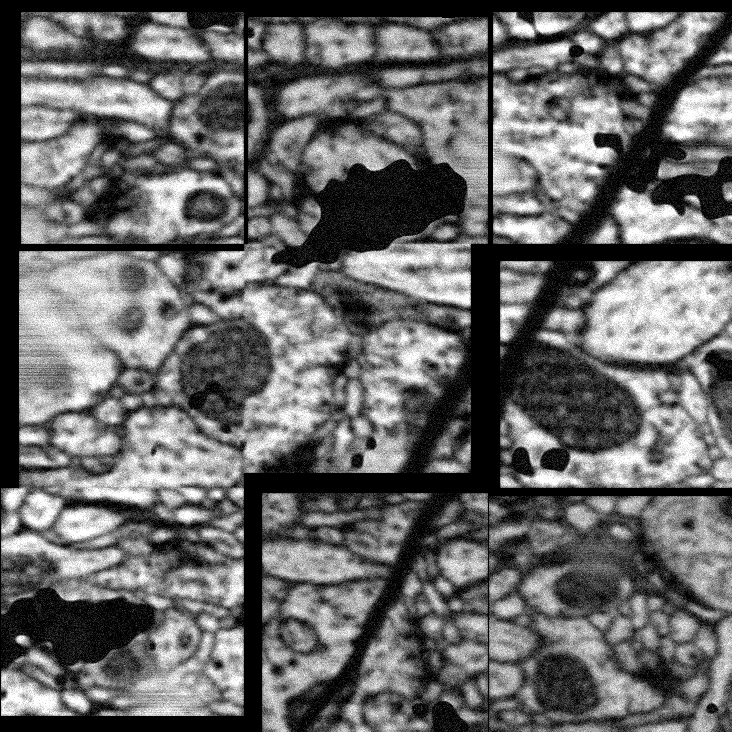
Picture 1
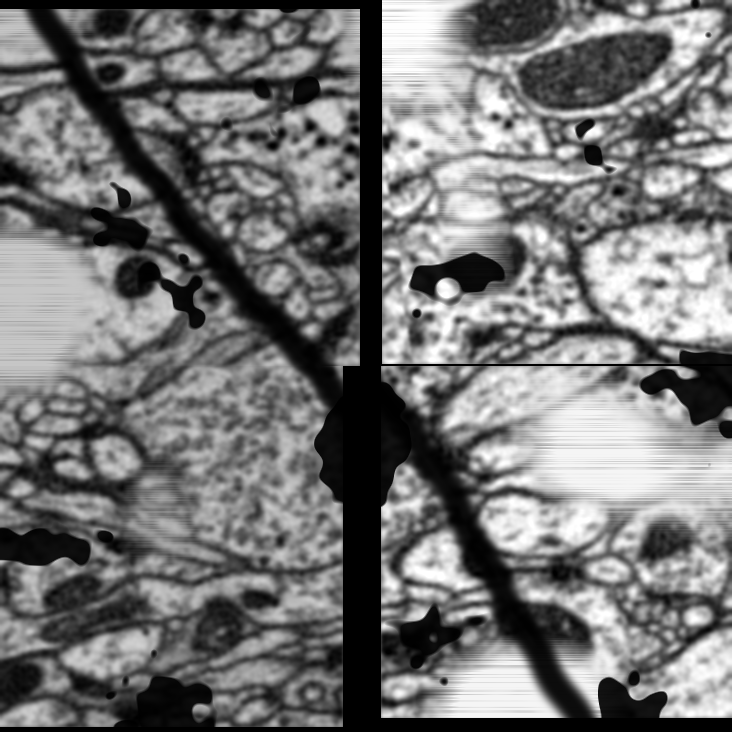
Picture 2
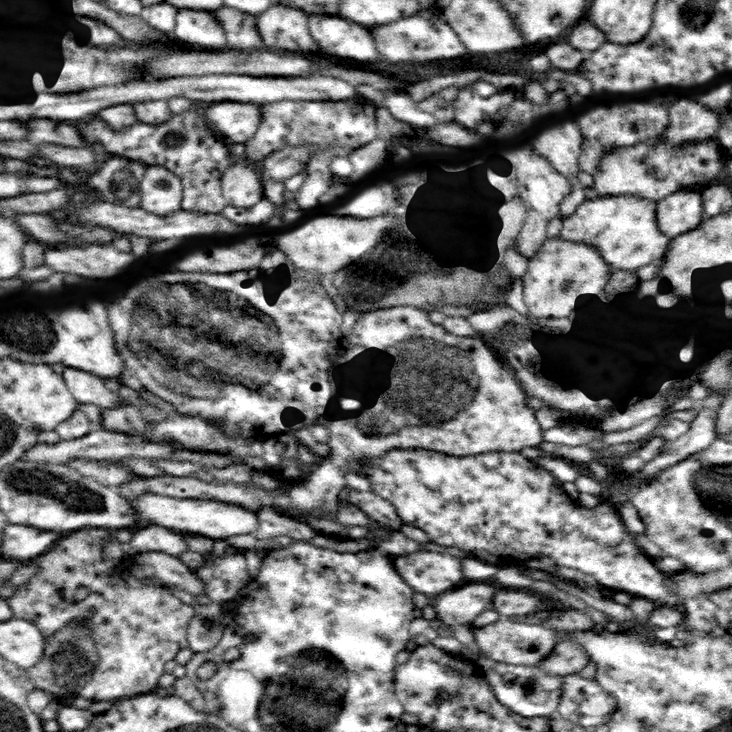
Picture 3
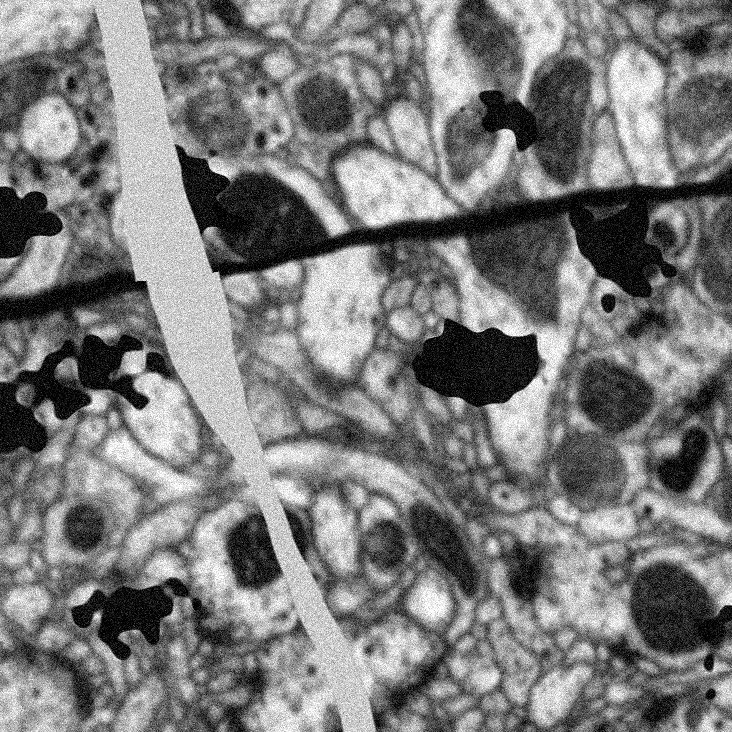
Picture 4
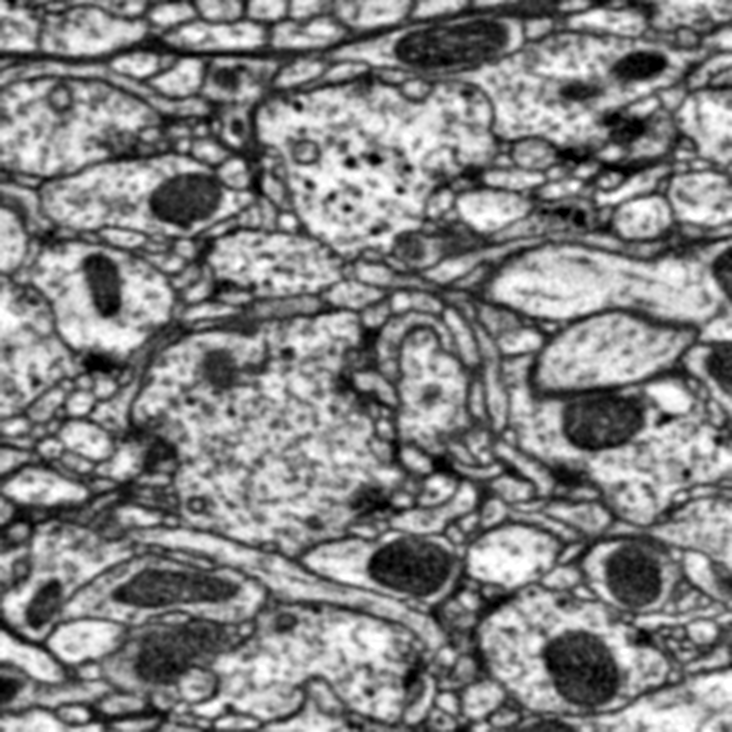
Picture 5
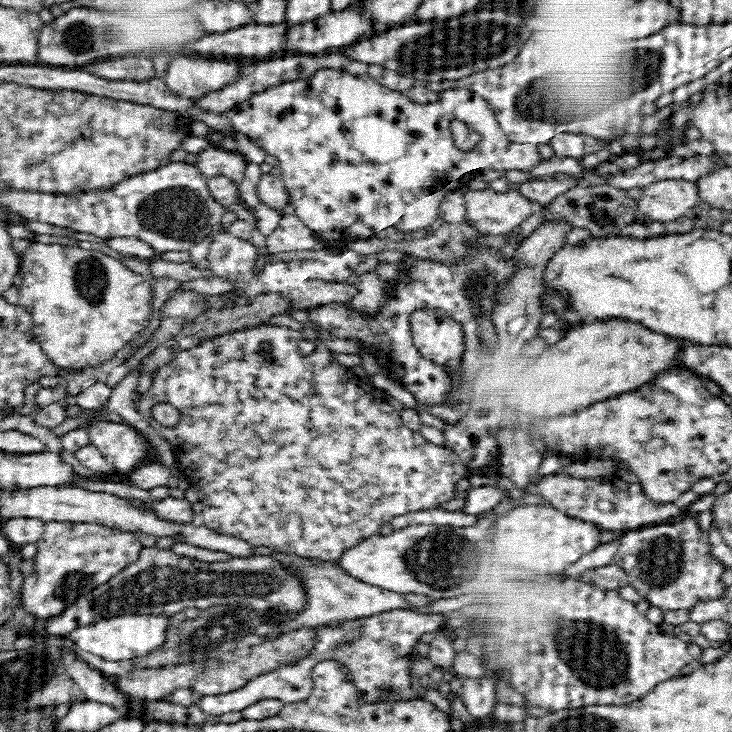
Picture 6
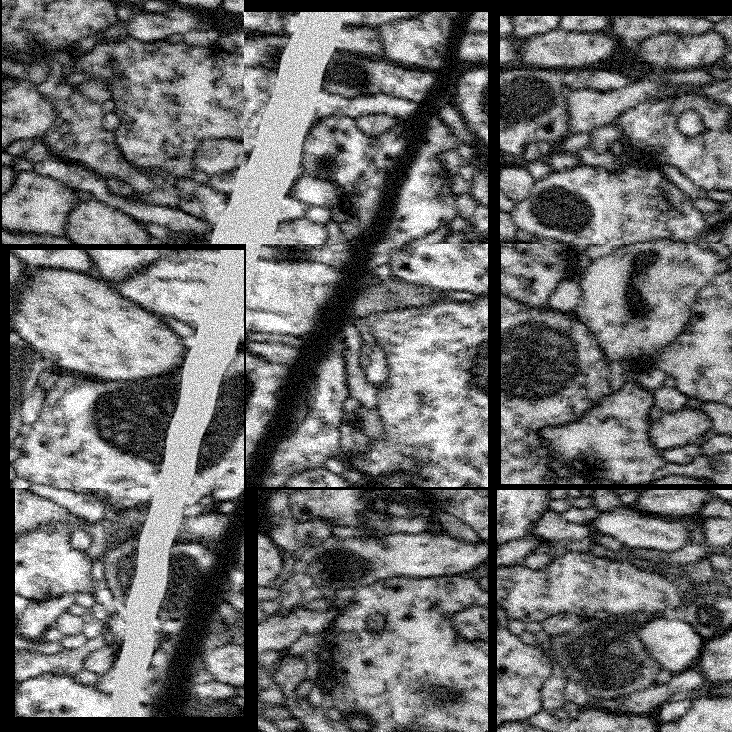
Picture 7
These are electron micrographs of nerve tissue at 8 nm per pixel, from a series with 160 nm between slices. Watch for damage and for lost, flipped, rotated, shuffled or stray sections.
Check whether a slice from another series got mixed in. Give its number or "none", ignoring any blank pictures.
4

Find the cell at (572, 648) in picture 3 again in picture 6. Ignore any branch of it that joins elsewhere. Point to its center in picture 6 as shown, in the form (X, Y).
(480, 695)

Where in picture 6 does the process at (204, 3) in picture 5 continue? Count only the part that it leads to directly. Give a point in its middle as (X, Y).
(215, 8)

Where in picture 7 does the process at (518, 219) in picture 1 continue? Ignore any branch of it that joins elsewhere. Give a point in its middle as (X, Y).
(281, 243)

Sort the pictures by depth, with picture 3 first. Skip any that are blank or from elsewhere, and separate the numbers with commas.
3, 1, 7, 5, 6, 2

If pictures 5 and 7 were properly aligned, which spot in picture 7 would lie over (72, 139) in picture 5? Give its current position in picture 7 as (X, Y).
(674, 155)

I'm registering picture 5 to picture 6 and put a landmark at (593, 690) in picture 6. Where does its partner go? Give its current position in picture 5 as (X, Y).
(579, 697)

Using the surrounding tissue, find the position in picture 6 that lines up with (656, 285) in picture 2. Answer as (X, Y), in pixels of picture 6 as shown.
(670, 291)

